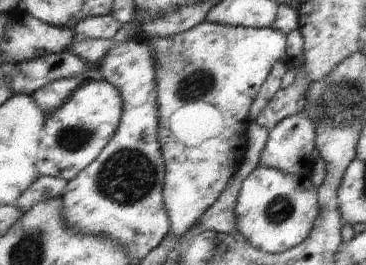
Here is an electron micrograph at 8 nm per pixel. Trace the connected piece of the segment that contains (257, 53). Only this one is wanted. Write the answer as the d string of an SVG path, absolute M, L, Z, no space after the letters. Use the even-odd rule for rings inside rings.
M204 21L182 33L162 37L151 36L137 28L133 37L140 42L146 41L155 59L154 75L158 104L157 136L165 161L163 204L171 223L168 234L176 236L178 241L202 213L219 199L222 190L240 167L247 150L250 106L266 81L272 66L280 59L285 60L287 35L278 30L274 31L272 28L225 26ZM194 101L204 101L204 103L214 105L224 117L224 131L196 147L188 147L182 145L170 131L170 119L174 113L178 113L182 107L186 107Z

